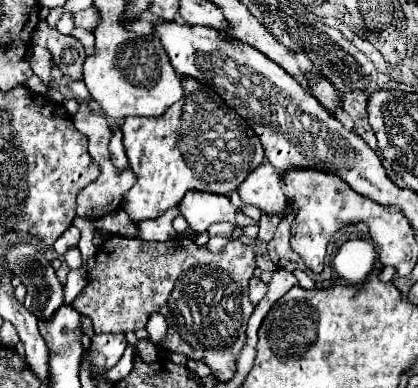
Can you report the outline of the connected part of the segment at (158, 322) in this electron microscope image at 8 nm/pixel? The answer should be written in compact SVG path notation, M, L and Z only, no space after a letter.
M159 314L151 316L151 320L149 320L149 324L147 324L147 332L149 332L149 336L153 338L153 344L159 346L159 340L161 340L161 338L165 336L165 332L167 332L167 324L165 324L163 316L159 316Z

